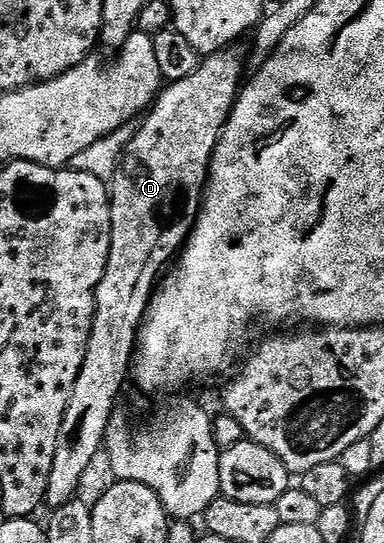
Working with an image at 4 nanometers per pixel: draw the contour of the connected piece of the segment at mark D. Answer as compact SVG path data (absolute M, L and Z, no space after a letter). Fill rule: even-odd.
M225 49L207 56L207 58L201 62L200 67L194 69L194 73L190 73L190 77L182 77L182 81L168 83L167 86L161 90L160 94L157 95L155 102L148 107L142 119L144 124L142 124L141 127L137 126L135 128L133 139L129 141L129 145L120 159L117 171L112 177L110 182L110 198L112 201L110 257L106 261L106 269L102 273L102 281L98 281L98 285L96 286L96 312L94 313L94 321L90 329L90 341L86 341L86 358L82 361L82 369L78 369L78 381L74 381L74 389L70 389L70 401L66 405L66 413L62 417L62 429L58 429L58 445L54 448L54 465L51 466L50 480L47 482L47 493L45 495L45 504L51 510L56 510L68 503L72 498L75 498L75 495L79 492L77 489L95 455L98 454L99 451L101 454L102 448L105 446L108 438L108 426L110 425L114 412L117 410L116 398L119 397L120 390L124 387L124 382L127 384L130 379L132 356L136 352L136 337L140 333L140 323L144 319L145 312L148 311L148 305L154 294L154 288L157 286L162 272L173 262L174 256L183 248L188 236L192 234L193 227L196 225L196 216L200 214L200 201L204 198L204 185L208 181L208 170L210 169L212 154L218 145L221 133L224 131L226 121L230 117L232 107L236 103L236 96L240 93L242 86L242 78L240 79L240 77L243 73L243 57L236 52L236 49Z

